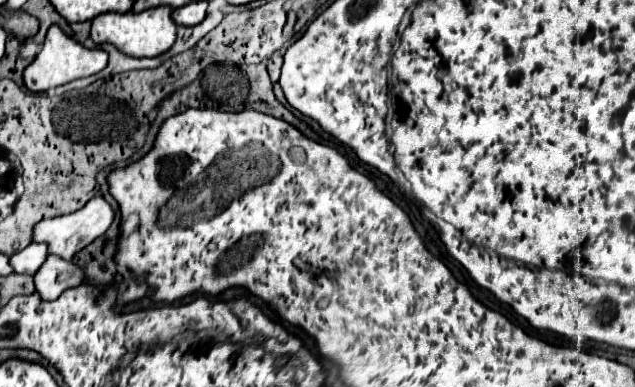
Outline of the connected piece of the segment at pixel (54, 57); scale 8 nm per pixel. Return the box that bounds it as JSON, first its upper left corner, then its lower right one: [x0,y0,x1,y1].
[24,25,108,93]

